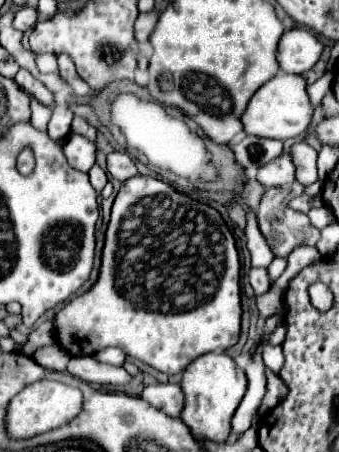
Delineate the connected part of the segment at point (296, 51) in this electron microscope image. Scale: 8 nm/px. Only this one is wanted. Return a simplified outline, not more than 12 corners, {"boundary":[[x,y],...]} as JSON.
{"boundary":[[303,28],[285,32],[277,46],[281,72],[303,74],[323,44]]}

